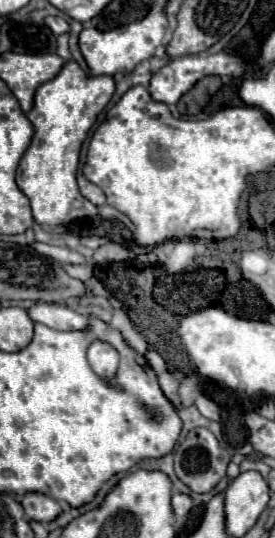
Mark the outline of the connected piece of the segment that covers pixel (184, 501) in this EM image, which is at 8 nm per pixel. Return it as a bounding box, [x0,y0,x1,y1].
[173,494,193,518]

